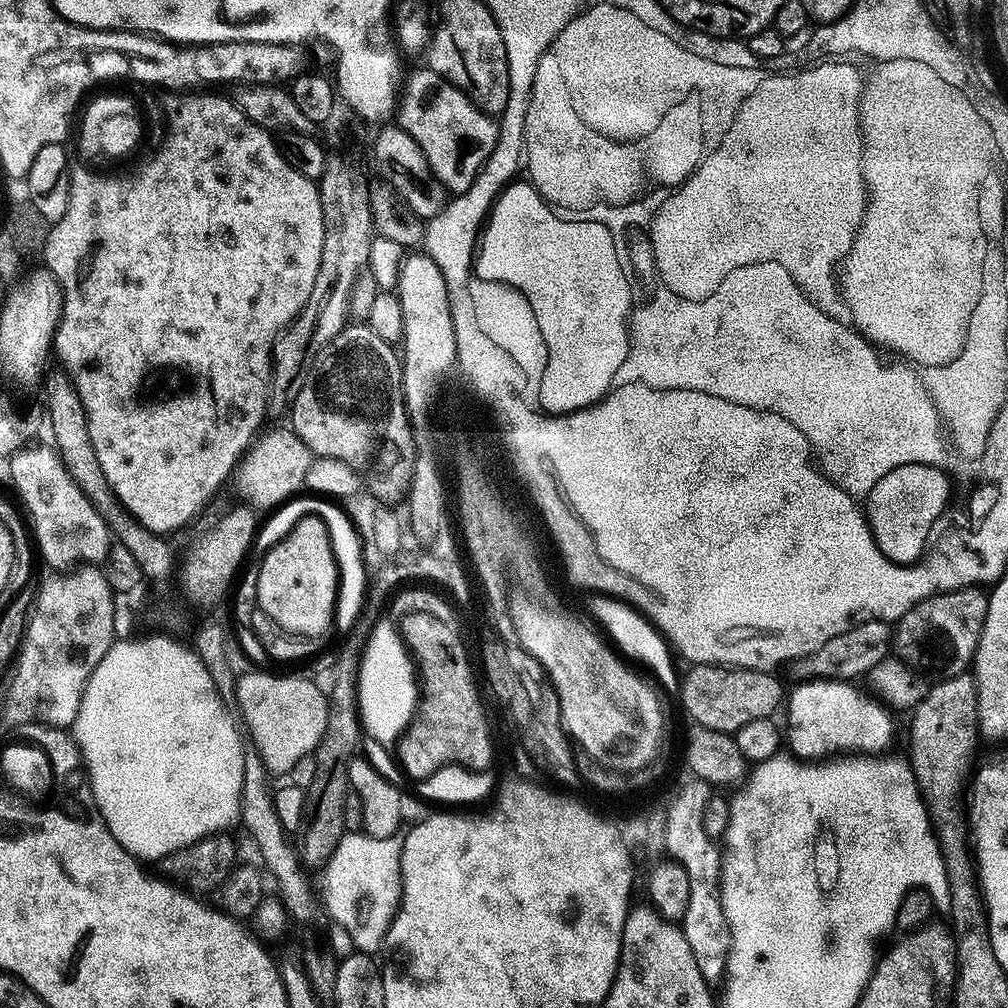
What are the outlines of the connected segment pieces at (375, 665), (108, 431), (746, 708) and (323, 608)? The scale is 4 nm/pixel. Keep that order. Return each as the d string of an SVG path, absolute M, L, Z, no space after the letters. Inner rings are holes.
M385 619L373 626L372 633L368 636L368 645L364 648L364 657L361 655L358 660L358 711L367 739L369 736L376 744L395 745L416 714L418 673L408 649L404 647L404 638L400 635L397 625L391 619Z
M196 94L165 95L168 96L164 100L164 108L168 111L168 133L160 149L137 172L107 176L104 172L73 167L66 214L47 229L42 240L43 267L56 275L60 289L64 291L64 311L60 314L60 324L54 337L55 359L56 356L60 359L59 367L72 381L81 400L89 440L112 493L130 515L146 526L146 530L161 534L169 534L182 527L196 507L227 476L229 479L240 457L261 431L260 423L270 401L272 348L280 333L300 315L310 298L310 290L314 290L324 241L324 215L317 181L294 170L294 166L282 158L273 133L250 122L250 118L246 118L246 114L242 114L227 95L192 95Z
M694 664L687 670L679 681L678 695L693 720L691 723L703 728L734 734L757 718L775 717L776 707L779 704L781 707L786 696L786 688L784 692L779 678L756 666Z
M304 516L258 560L257 602L281 627L299 637L324 638L333 627L337 571L330 534L322 518Z

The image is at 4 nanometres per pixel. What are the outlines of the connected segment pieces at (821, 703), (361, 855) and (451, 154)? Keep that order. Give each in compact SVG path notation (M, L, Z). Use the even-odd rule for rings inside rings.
M806 680L795 685L797 688L791 689L790 695L786 700L786 708L788 704L788 728L786 724L786 740L794 744L796 747L800 748L803 752L803 755L812 757L812 758L824 758L829 754L856 754L861 750L872 752L875 750L880 750L886 742L890 741L892 738L892 720L888 715L890 715L889 709L880 704L879 701L873 700L866 692L863 687L855 688L857 685L855 683L846 681L846 680Z
M363 831L348 832L322 869L327 914L348 931L353 946L360 952L381 951L392 919L400 909L401 849L399 835L374 838Z
M421 66L417 72L410 73L405 84L403 81L398 103L394 108L394 120L402 130L406 130L406 134L410 134L410 138L414 138L414 142L418 142L422 154L426 154L426 162L433 176L438 182L442 182L445 193L448 194L459 194L470 190L480 168L490 158L494 142L498 138L497 121L478 106L474 106L472 99L462 90L455 88L448 80L443 80L438 73L427 66Z

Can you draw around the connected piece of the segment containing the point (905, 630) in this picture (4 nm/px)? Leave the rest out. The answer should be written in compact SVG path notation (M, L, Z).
M983 587L955 588L953 592L941 592L939 596L931 596L918 602L901 620L894 624L894 652L910 668L921 674L940 673L943 679L952 679L967 673L976 659L976 647L986 622L989 593Z

